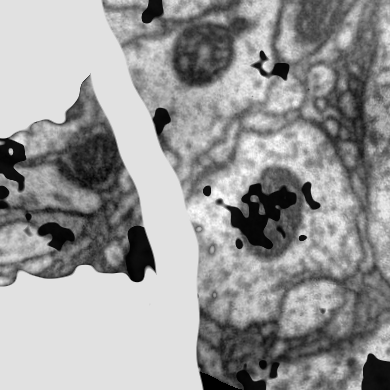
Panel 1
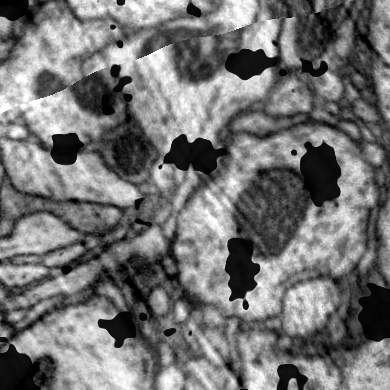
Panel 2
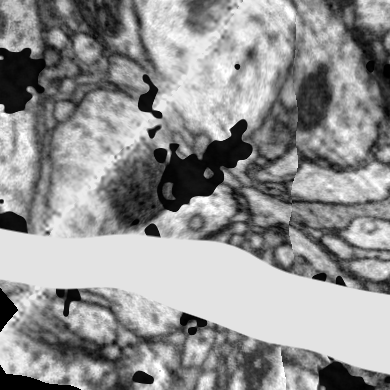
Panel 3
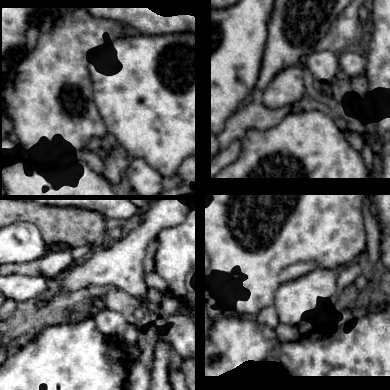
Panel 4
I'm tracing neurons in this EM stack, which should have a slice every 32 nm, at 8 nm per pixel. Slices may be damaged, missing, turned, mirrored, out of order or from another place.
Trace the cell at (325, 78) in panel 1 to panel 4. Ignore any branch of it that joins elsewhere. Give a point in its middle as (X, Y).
(324, 65)

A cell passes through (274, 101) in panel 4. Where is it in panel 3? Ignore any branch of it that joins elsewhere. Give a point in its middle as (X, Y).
(127, 74)

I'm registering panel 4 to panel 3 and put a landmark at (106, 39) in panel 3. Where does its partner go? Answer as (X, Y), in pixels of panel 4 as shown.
(301, 50)

